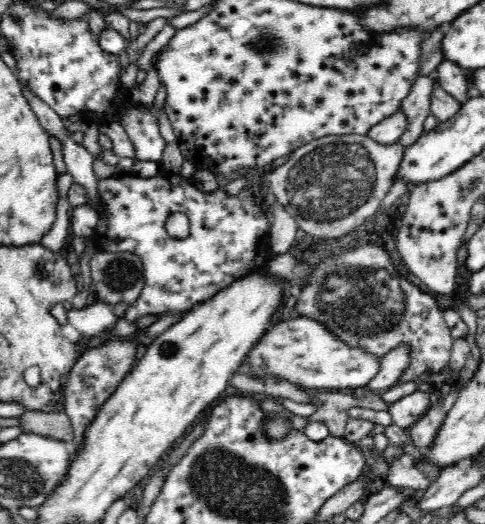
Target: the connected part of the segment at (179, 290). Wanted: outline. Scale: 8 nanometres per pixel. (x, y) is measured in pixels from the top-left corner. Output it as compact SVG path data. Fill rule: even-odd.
M162 171L157 177L117 176L114 180L105 182L99 192L100 201L92 208L98 214L98 224L88 240L97 252L128 251L137 254L144 265L145 285L141 295L133 305L130 305L121 319L104 332L100 345L105 345L112 339L120 341L137 340L138 321L144 316L154 315L158 319L164 315L180 314L214 296L218 290L226 288L238 278L258 271L266 266L274 254L270 248L271 221L266 215L267 206L264 199L258 195L255 188L248 187L236 196L227 194L224 186L213 192L203 192L194 180L180 176L178 173ZM180 212L189 220L188 238L172 238L166 230L166 218L172 213Z

